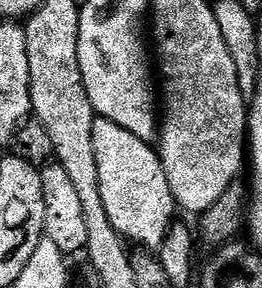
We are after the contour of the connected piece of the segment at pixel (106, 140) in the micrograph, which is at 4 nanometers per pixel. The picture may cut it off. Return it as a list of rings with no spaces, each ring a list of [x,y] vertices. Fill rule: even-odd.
[[[97,118],[93,122],[93,154],[97,154],[101,202],[105,202],[105,214],[109,214],[113,230],[132,245],[140,244],[143,250],[162,248],[176,219],[177,205],[169,190],[169,178],[165,178],[158,151],[148,141],[125,130],[123,124]]]

